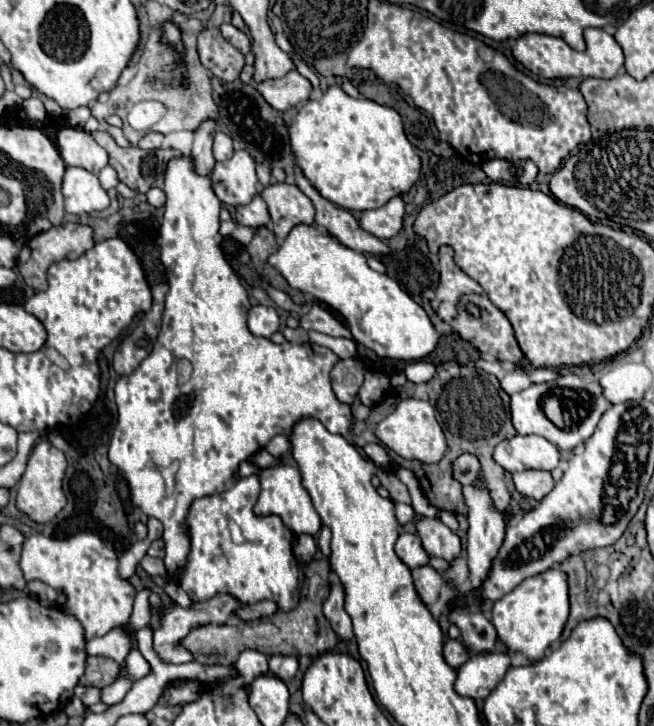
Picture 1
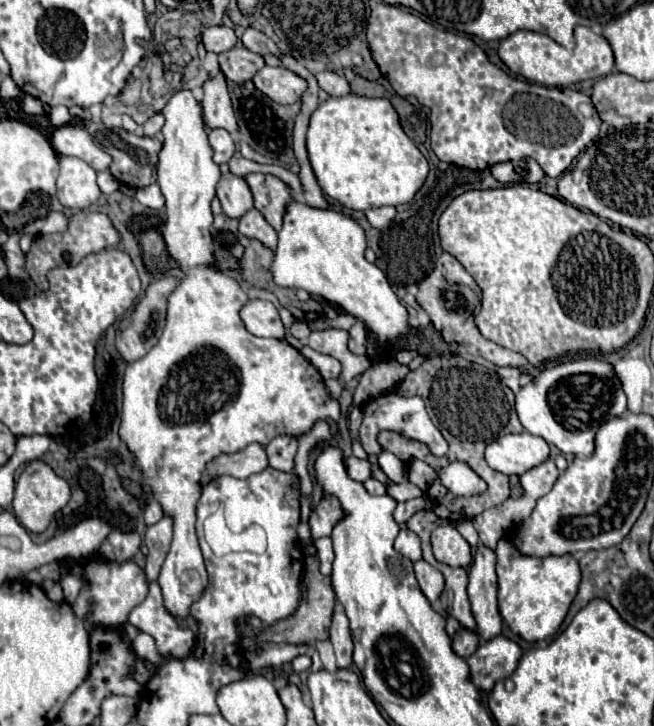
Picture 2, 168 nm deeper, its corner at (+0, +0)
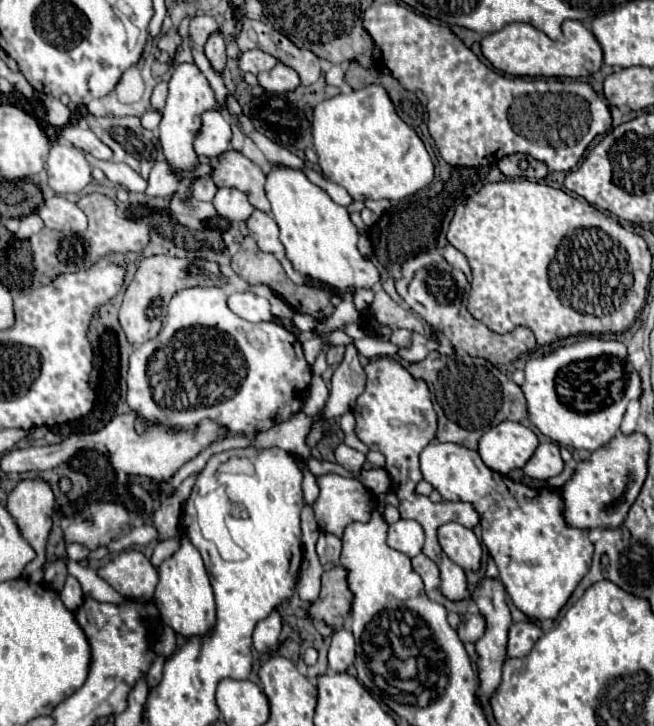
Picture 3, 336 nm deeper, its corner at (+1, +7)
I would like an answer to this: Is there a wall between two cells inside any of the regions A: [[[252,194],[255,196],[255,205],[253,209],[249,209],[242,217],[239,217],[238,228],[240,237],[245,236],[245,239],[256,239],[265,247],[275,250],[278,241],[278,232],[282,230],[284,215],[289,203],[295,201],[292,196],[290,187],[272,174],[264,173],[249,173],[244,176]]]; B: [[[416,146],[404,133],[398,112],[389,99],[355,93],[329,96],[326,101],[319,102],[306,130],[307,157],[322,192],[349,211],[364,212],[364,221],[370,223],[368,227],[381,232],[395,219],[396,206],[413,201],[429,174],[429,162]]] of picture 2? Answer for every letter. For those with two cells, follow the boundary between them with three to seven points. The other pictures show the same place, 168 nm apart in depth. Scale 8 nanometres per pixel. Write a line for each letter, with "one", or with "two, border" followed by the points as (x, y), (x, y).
A: two, border (254, 208), (265, 220), (277, 232)
B: two, border (395, 206), (382, 205), (368, 208), (364, 212)

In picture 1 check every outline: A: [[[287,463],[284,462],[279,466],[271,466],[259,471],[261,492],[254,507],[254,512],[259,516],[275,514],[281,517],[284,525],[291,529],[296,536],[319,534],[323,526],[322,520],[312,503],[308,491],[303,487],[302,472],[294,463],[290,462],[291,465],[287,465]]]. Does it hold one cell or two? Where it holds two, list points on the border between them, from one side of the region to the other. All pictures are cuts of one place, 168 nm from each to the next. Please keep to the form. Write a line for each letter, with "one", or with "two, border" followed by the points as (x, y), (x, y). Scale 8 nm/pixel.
A: one

